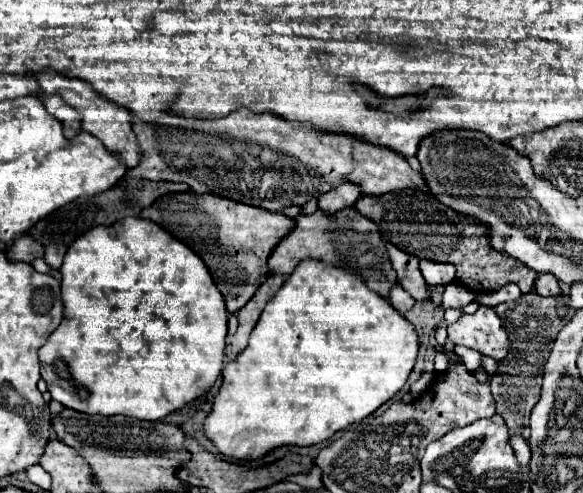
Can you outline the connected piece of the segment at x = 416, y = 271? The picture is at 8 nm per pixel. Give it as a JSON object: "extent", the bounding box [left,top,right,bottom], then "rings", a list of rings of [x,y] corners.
{"extent":[384,240,428,300],"rings":[[[384,240],[384,246],[388,246],[390,262],[392,262],[404,290],[410,292],[410,296],[416,298],[416,300],[428,298],[426,296],[426,282],[424,282],[424,276],[420,276],[420,268],[418,268],[420,260],[416,256],[410,256],[410,254],[402,252],[394,244],[390,244],[388,240]]]}

